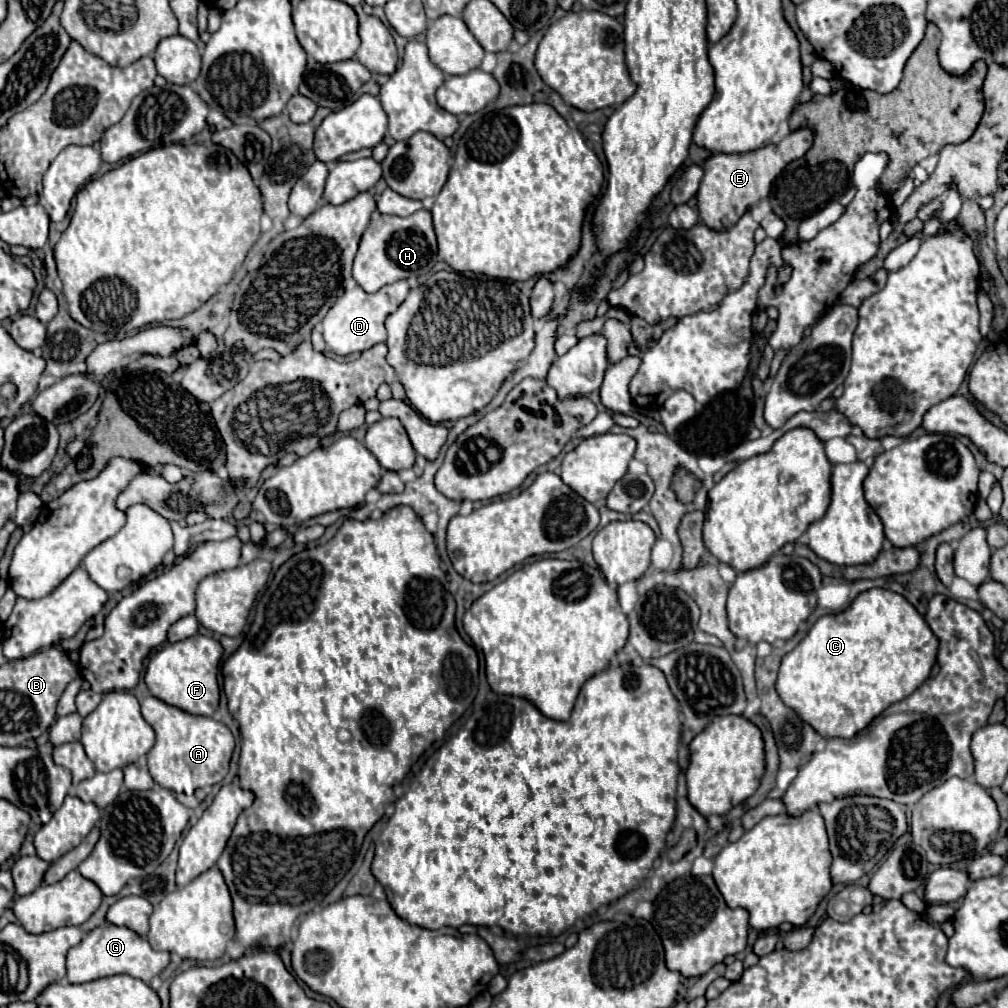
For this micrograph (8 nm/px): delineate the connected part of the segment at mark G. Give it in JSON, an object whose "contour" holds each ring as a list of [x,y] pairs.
{"contour":[[[107,923],[107,925],[99,925],[93,931],[89,931],[79,945],[69,949],[67,981],[69,983],[87,983],[87,981],[95,981],[101,977],[125,973],[125,975],[131,975],[135,979],[149,983],[155,975],[159,975],[167,967],[169,957],[171,955],[167,951],[151,949],[147,939],[137,937],[137,933],[133,933],[131,929]]]}

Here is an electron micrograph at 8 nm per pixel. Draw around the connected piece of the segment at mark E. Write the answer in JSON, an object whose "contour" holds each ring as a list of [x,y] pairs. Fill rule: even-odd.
{"contour":[[[801,127],[791,131],[779,143],[767,143],[755,151],[747,153],[713,153],[703,161],[703,179],[697,191],[699,215],[705,225],[711,229],[729,229],[735,225],[749,207],[753,207],[759,199],[765,199],[771,191],[773,179],[783,171],[783,167],[807,153],[813,143],[813,133],[809,127]]]}

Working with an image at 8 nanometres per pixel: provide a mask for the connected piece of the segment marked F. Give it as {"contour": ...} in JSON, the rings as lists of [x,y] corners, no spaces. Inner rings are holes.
{"contour":[[[199,633],[177,643],[167,643],[165,647],[157,649],[151,655],[145,671],[145,683],[157,699],[173,707],[179,707],[191,715],[211,717],[219,707],[217,671],[219,671],[221,655],[223,655],[221,643],[215,641],[213,637],[199,635]]]}

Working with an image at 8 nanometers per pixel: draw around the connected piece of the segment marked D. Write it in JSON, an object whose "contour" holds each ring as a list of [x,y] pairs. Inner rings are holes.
{"contour":[[[397,281],[381,287],[377,293],[365,293],[359,285],[351,291],[345,291],[339,301],[329,309],[323,319],[323,339],[327,347],[337,355],[349,355],[357,351],[365,351],[381,341],[385,341],[385,319],[391,315],[401,301],[405,301],[409,293],[409,285],[405,281]]]}

